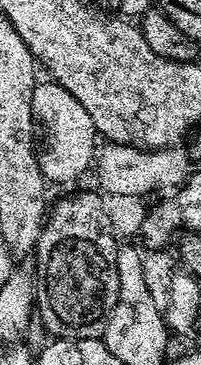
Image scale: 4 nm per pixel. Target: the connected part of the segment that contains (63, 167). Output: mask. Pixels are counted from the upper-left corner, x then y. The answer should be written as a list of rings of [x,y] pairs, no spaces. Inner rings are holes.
[[[52,81],[38,82],[33,91],[31,112],[45,135],[39,147],[39,169],[46,182],[69,183],[94,164],[97,132],[85,107],[69,91]]]

